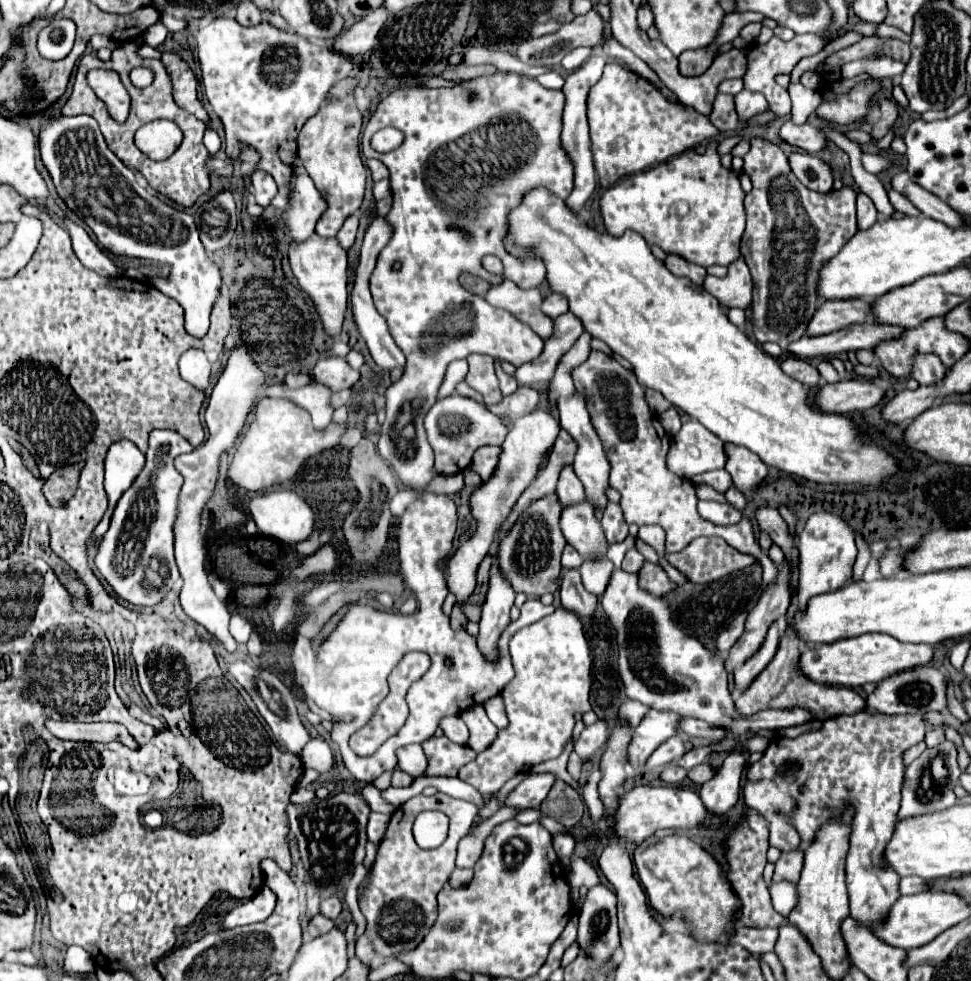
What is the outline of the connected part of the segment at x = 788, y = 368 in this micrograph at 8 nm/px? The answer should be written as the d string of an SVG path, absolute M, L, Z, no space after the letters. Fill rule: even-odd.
M786 358L782 364L780 364L782 372L788 374L790 378L802 382L804 386L818 386L820 382L820 374L818 370L806 362L806 360L800 360L800 358Z

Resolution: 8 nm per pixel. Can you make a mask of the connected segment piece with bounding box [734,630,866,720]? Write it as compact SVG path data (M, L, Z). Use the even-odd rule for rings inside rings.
M786 630L780 638L778 652L774 660L766 666L766 670L750 684L750 688L736 698L736 710L744 716L756 714L760 710L770 710L770 708L806 708L814 712L814 720L826 720L830 716L840 716L840 714L856 714L866 708L866 702L860 694L856 694L850 688L840 688L840 686L828 686L810 682L804 678L796 666L800 658L800 640L794 636L792 630Z

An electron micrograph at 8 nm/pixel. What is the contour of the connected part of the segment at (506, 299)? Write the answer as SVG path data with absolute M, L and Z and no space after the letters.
M504 280L500 286L492 286L486 294L484 300L492 304L494 308L508 310L514 318L524 320L536 334L540 336L550 336L552 332L552 322L548 316L540 312L540 292L536 290L520 290L516 284L510 280Z

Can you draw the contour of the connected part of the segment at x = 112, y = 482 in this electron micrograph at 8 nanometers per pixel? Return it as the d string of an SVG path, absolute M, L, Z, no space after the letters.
M130 440L114 442L108 448L106 460L104 460L104 489L108 498L108 508L100 524L94 528L96 538L100 538L108 530L110 516L112 516L112 510L116 508L116 502L138 478L138 472L142 472L142 464L146 464L144 458L146 456Z

